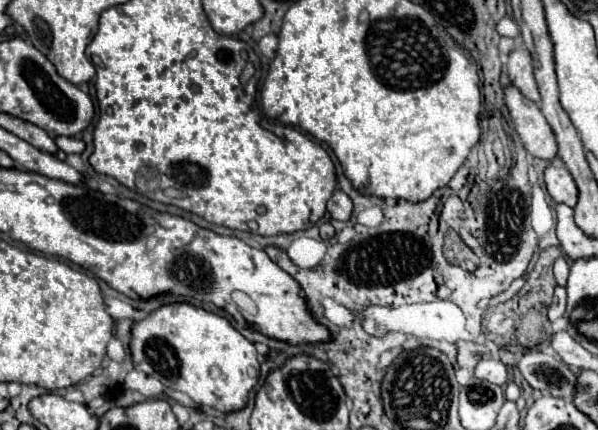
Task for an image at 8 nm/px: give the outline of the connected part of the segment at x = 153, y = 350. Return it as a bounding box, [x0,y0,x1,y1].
[131,303,261,413]

